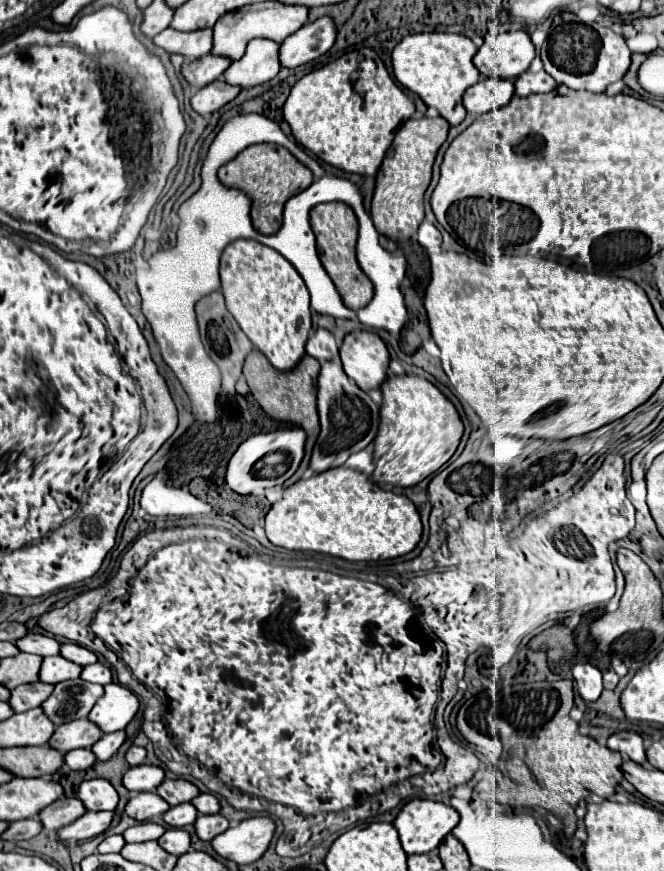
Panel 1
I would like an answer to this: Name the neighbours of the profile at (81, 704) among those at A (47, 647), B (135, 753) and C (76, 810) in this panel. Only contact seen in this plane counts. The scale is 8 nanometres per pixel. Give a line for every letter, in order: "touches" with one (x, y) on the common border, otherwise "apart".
A: apart
B: apart
C: apart

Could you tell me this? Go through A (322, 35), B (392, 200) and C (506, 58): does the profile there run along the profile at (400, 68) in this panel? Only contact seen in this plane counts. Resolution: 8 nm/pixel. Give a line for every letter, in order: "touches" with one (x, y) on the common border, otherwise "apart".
A: apart
B: touches (446, 120)
C: touches (474, 64)

